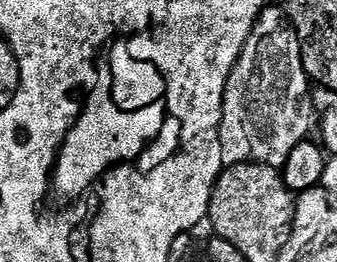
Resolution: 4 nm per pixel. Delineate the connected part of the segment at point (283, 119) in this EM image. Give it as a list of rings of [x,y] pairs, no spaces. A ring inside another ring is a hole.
[[[233,106],[221,110],[220,154],[228,165],[257,161],[282,169],[291,152],[310,134],[311,112],[305,106]]]

